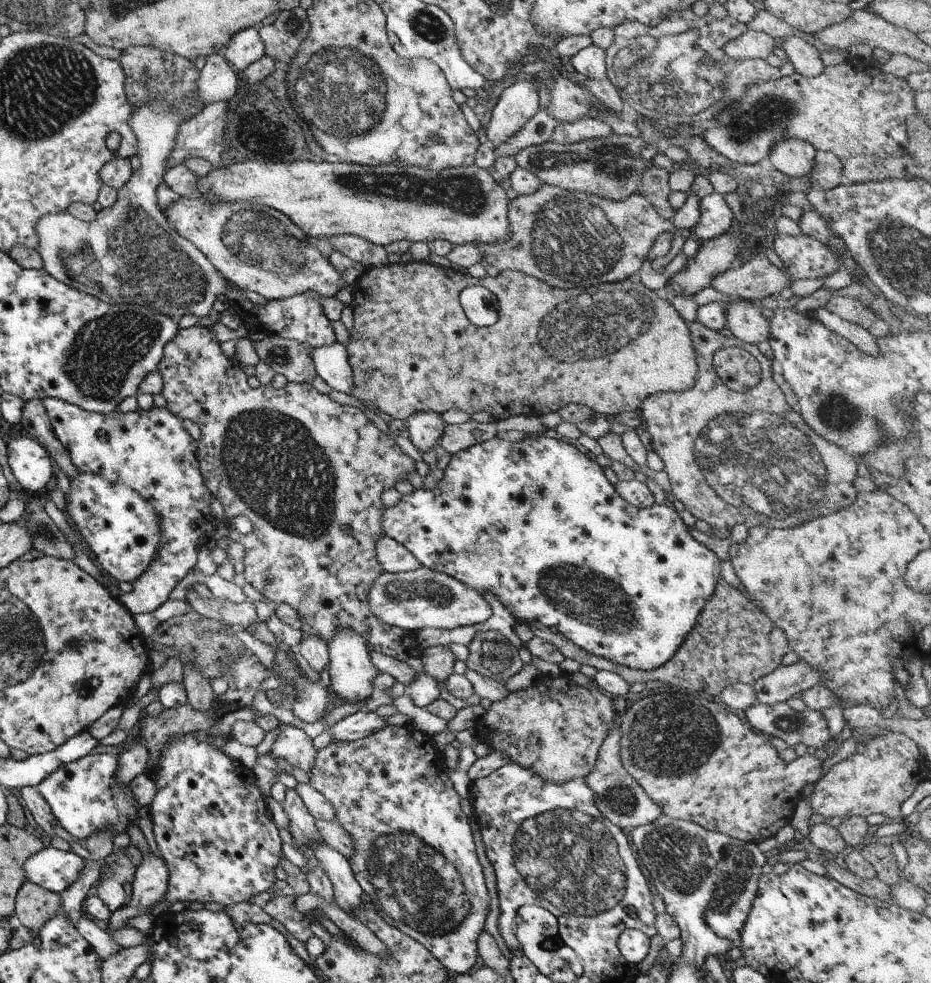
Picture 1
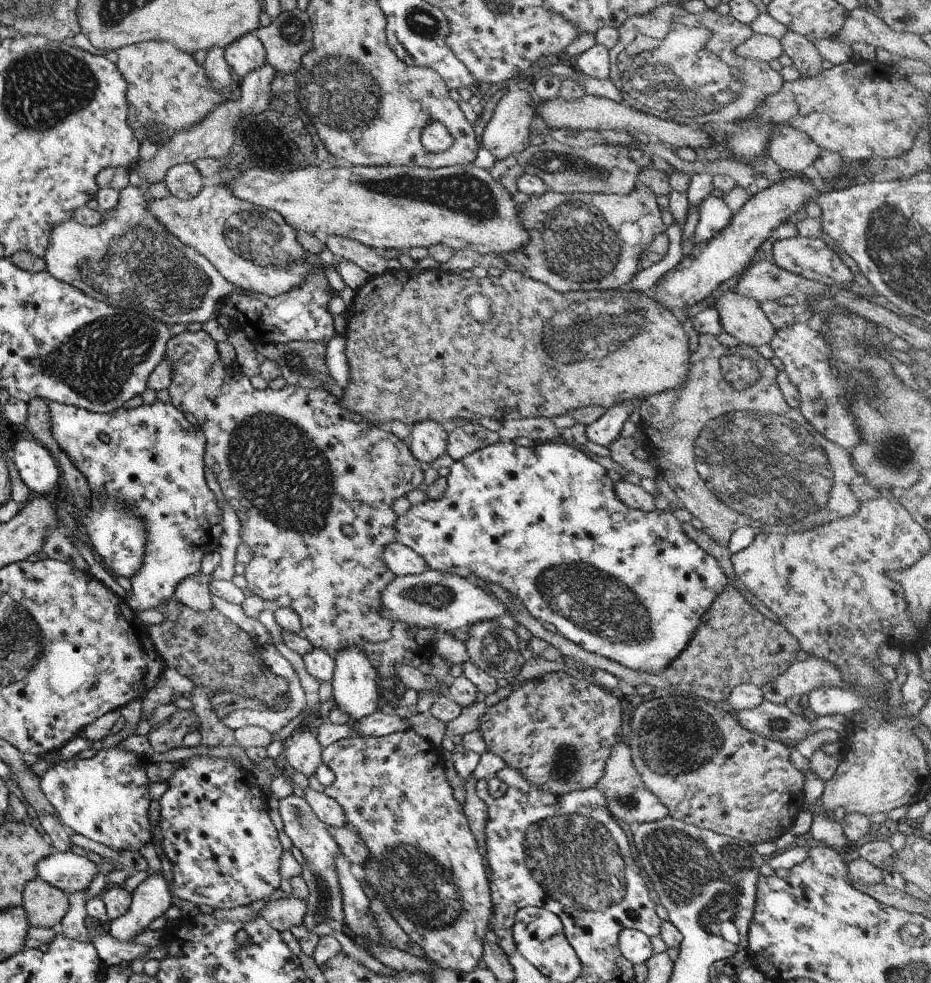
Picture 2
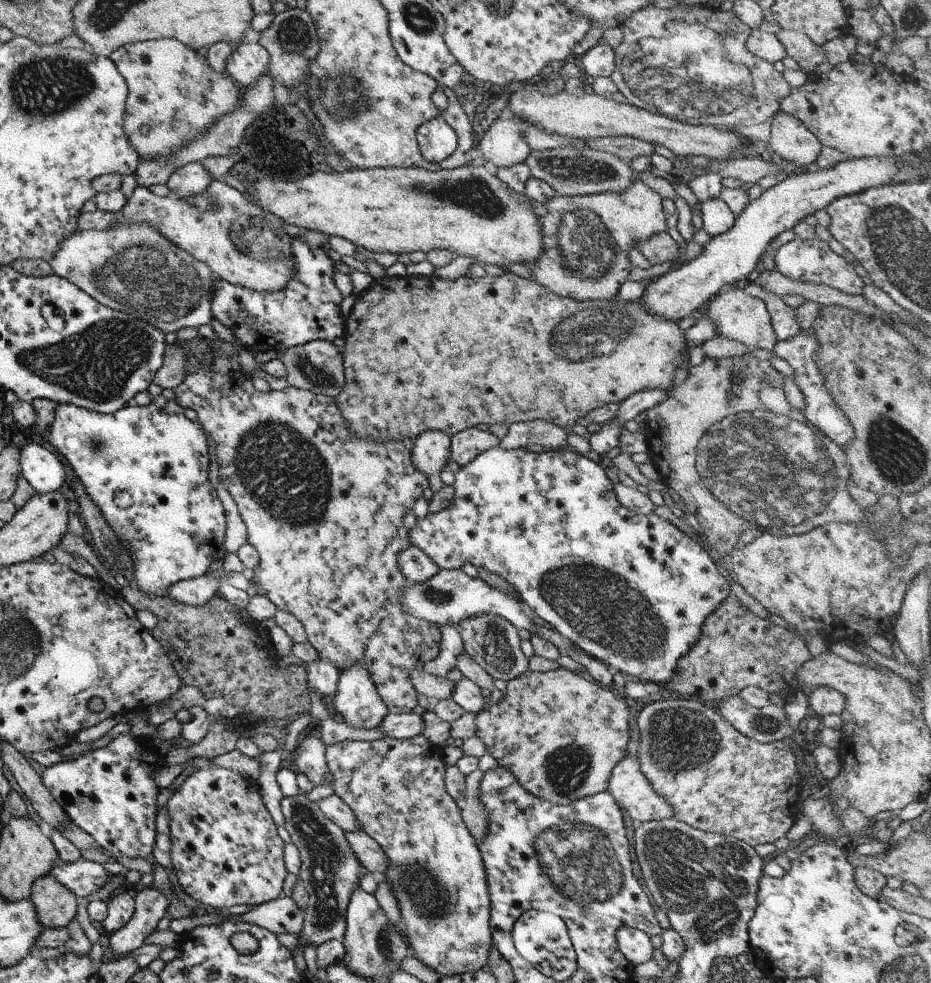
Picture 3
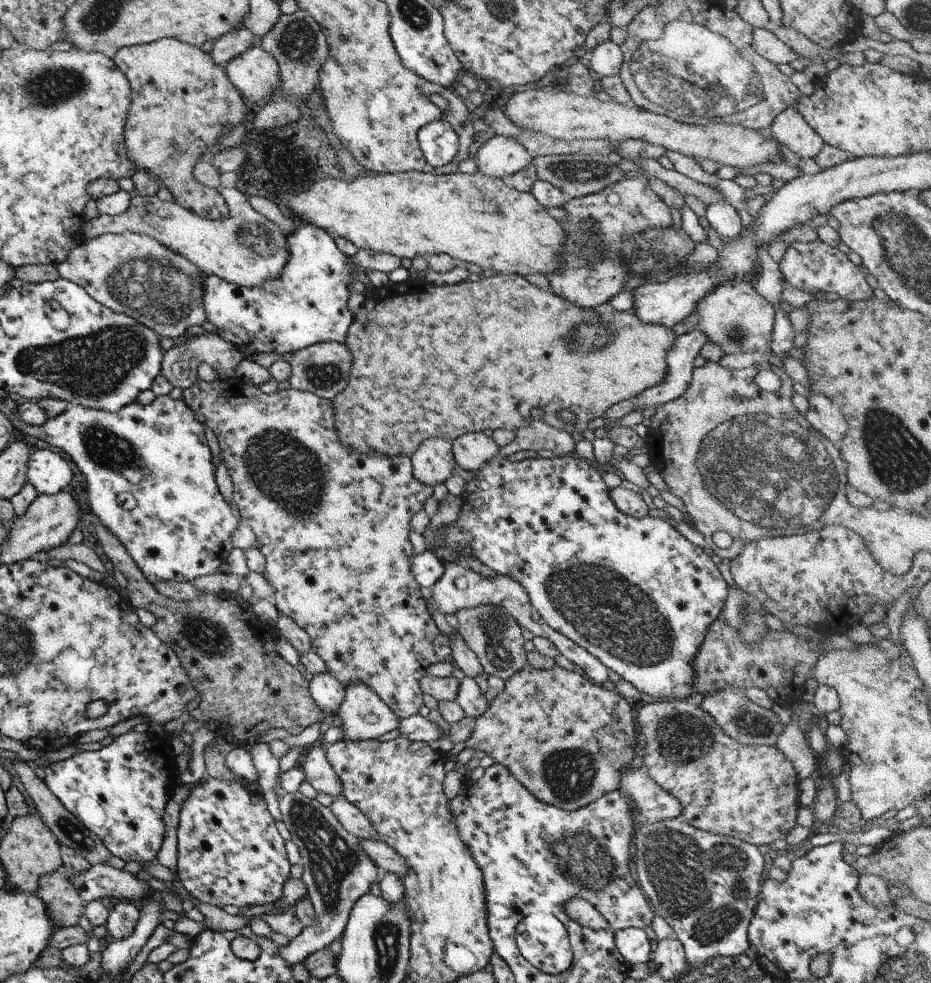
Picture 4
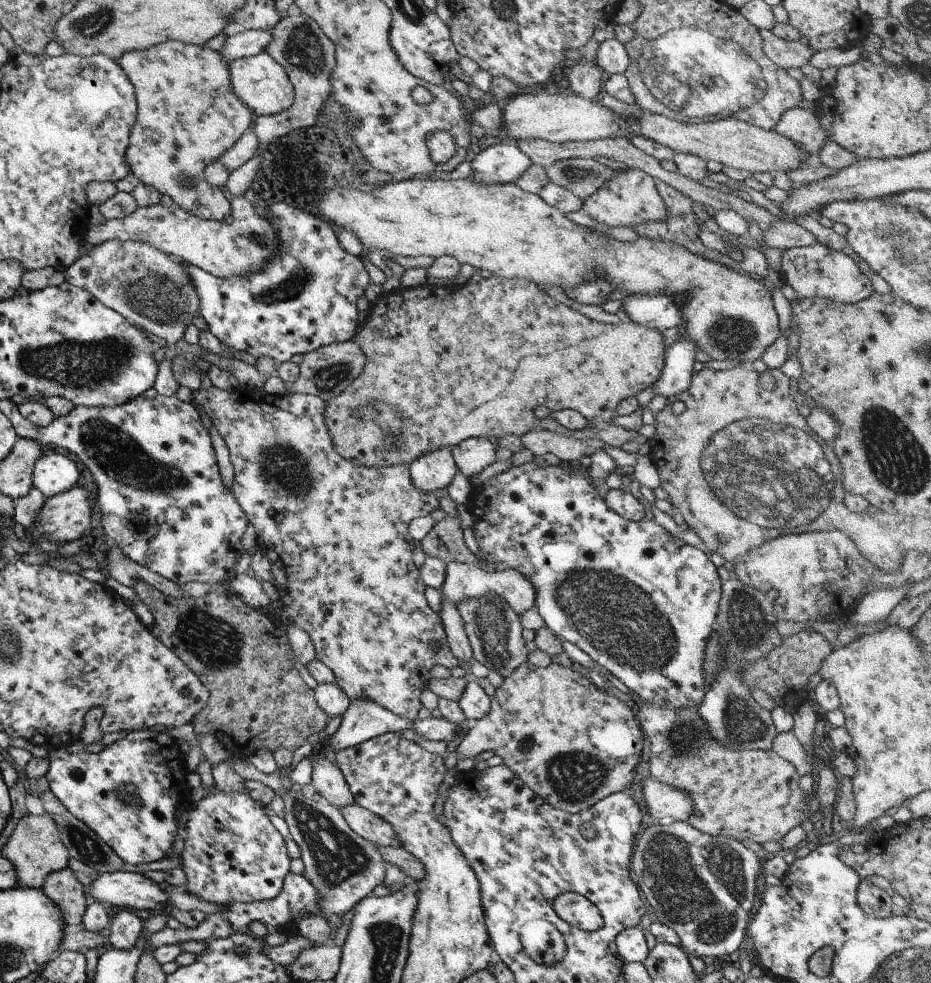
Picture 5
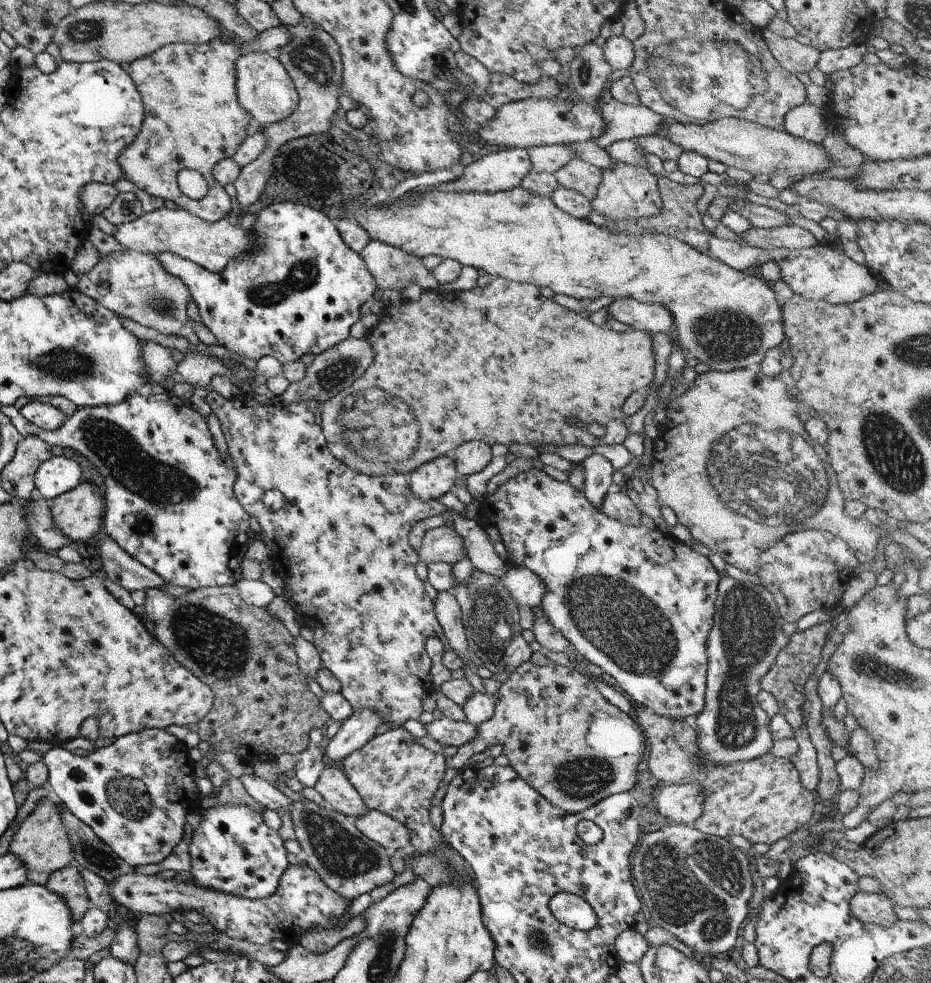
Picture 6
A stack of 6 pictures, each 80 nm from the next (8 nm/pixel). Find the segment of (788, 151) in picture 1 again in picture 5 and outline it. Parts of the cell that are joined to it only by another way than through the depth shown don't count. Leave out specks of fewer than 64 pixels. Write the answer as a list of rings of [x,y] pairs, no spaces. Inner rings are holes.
[[[804,104],[785,110],[772,131],[789,138],[808,155],[817,154],[826,142],[825,130],[819,128],[813,105]]]

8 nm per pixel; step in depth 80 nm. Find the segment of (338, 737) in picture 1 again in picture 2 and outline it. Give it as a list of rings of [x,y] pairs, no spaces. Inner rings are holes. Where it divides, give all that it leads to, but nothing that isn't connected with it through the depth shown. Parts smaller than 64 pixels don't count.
[[[379,711],[373,712],[365,718],[359,718],[357,722],[350,721],[350,726],[361,737],[379,737],[409,729],[409,724],[403,718],[399,718],[395,714],[381,714]]]

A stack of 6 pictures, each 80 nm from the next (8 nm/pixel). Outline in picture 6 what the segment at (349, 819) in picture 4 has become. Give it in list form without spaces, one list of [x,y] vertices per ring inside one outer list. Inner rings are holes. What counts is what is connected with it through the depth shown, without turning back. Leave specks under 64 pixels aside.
[[[368,809],[363,816],[353,818],[353,824],[365,838],[379,844],[387,852],[409,849],[407,830],[397,820],[393,820],[381,812]]]

